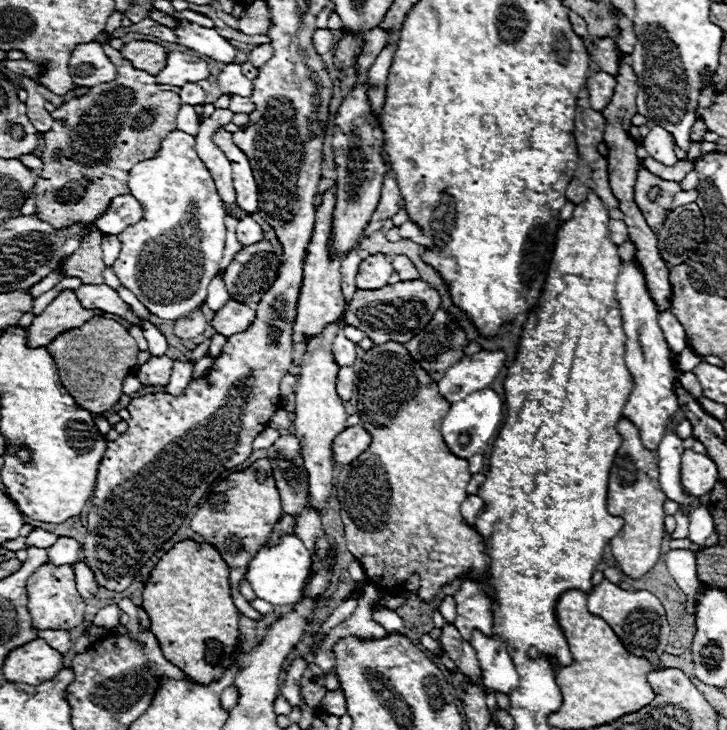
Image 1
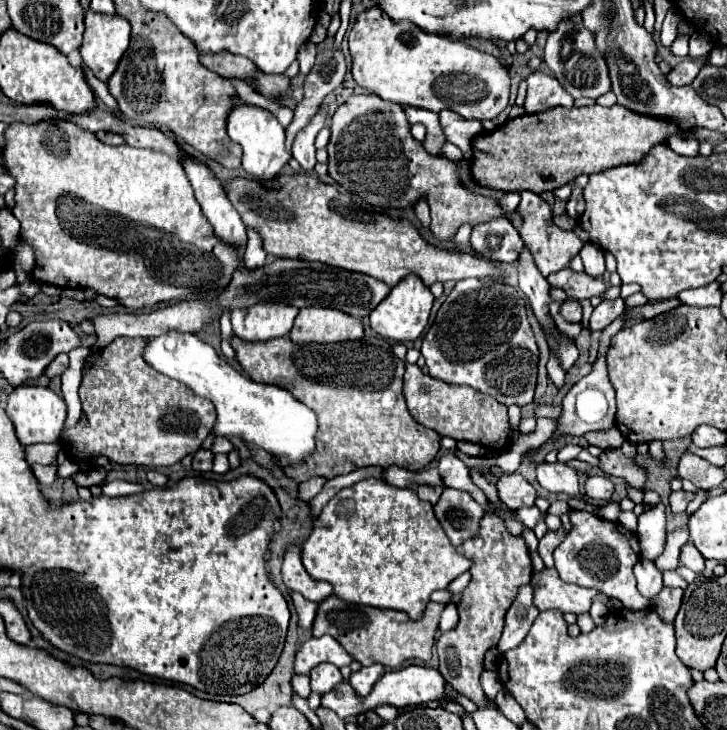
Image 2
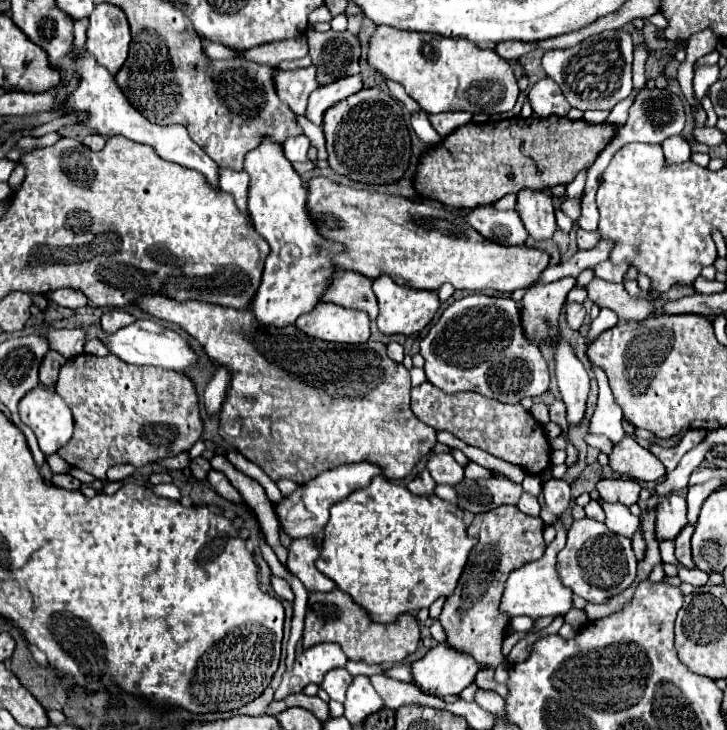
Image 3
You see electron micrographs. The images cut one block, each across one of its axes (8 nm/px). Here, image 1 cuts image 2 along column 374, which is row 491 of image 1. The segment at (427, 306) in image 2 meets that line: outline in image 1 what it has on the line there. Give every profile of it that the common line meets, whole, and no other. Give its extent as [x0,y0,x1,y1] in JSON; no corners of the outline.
[294,324,346,514]

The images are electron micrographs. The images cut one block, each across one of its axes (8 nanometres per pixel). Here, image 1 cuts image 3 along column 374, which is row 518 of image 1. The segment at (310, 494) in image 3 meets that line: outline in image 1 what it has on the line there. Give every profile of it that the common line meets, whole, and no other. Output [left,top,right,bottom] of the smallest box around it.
[462,496,484,524]

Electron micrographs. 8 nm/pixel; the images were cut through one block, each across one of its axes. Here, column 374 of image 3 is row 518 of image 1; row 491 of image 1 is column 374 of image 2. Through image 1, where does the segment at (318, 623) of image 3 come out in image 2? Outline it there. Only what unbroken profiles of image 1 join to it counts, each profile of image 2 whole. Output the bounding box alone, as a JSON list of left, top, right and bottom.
[312,596,446,668]

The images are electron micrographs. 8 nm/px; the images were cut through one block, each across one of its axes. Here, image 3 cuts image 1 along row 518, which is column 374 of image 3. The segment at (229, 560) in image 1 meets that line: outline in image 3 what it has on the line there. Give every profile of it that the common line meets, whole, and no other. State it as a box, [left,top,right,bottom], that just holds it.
[308,176,550,294]

